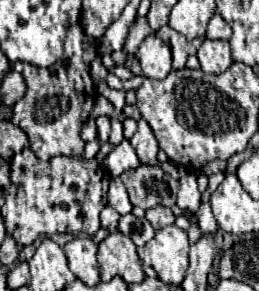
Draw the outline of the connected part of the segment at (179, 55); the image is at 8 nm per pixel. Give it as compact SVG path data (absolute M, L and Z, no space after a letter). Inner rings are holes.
M162 26L162 28L156 32L156 36L160 36L162 40L166 40L166 42L170 44L170 48L172 48L172 58L174 58L174 64L172 64L172 66L174 66L176 70L184 68L186 58L188 58L188 52L186 52L188 40L186 40L186 36L182 36L180 32L172 30L170 26Z

